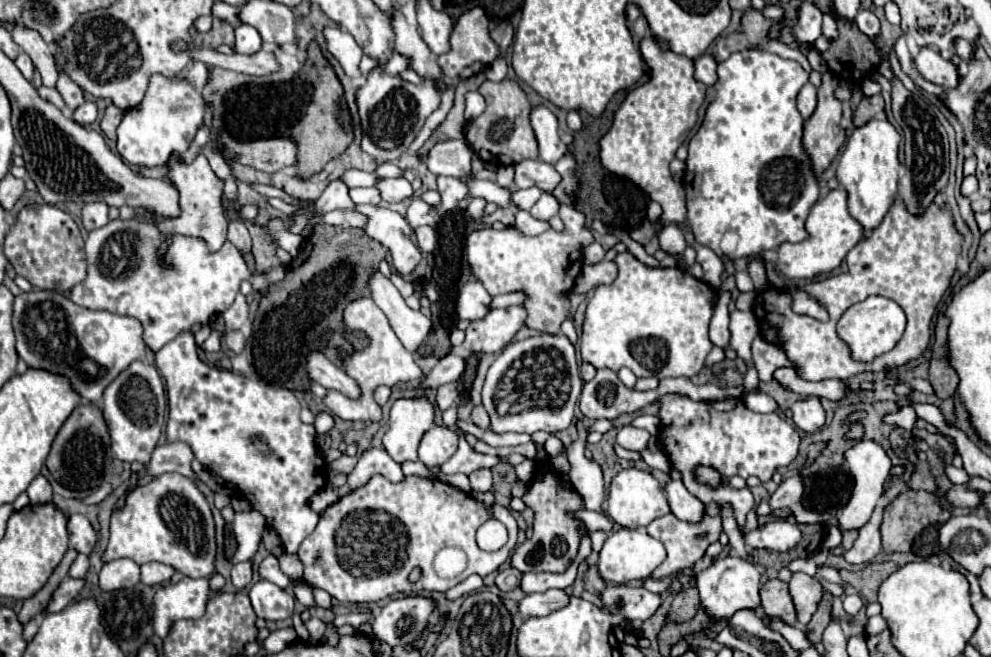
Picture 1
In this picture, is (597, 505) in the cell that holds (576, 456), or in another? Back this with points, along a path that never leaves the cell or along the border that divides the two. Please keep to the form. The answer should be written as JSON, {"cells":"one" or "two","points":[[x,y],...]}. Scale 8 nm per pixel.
{"cells":"one","points":[[588,481]]}

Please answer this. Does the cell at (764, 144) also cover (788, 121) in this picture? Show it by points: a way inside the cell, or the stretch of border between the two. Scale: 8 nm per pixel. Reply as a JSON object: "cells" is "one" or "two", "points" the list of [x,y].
{"cells":"one","points":[[762,132]]}

